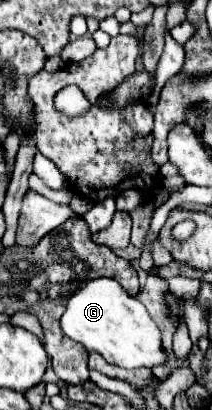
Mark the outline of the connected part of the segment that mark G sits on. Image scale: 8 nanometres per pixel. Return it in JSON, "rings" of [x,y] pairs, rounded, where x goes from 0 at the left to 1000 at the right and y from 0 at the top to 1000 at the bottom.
{"rings":[[[509,676],[415,685],[321,729],[292,768],[292,807],[330,827],[406,841],[415,856],[462,856],[500,885],[585,900],[726,900],[792,880],[764,846],[764,812],[708,778],[689,749],[642,724],[585,715],[585,705]]]}

